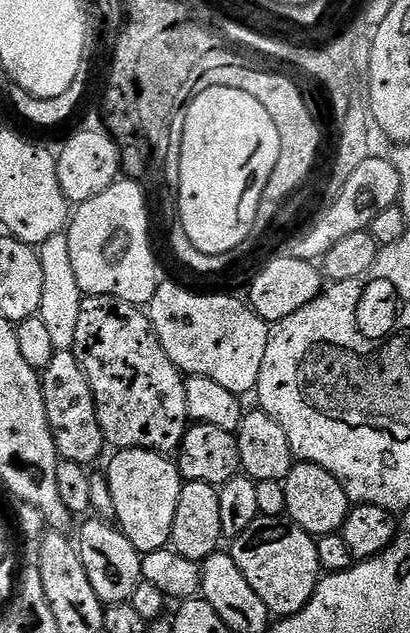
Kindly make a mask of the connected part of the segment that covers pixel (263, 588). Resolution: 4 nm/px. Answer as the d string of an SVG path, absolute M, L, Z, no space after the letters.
M260 515L232 541L231 553L249 586L276 617L299 613L312 598L323 574L316 539L286 517Z

